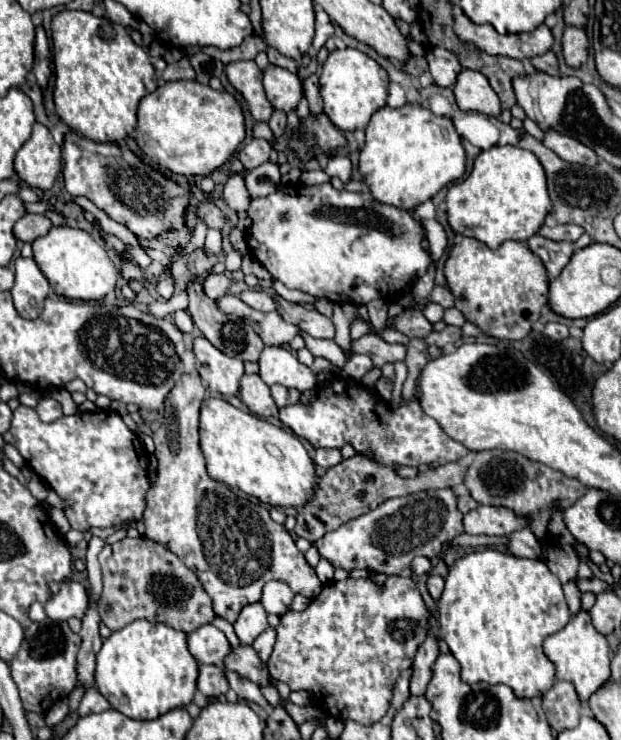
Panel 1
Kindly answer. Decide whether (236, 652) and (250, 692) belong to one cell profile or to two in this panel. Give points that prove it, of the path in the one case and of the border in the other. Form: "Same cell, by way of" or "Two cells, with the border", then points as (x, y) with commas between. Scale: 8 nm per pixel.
Two cells, with the border (224, 668), (228, 669), (229, 671), (234, 671), (236, 674), (241, 675), (241, 677), (249, 679), (249, 681), (259, 684), (260, 686)

